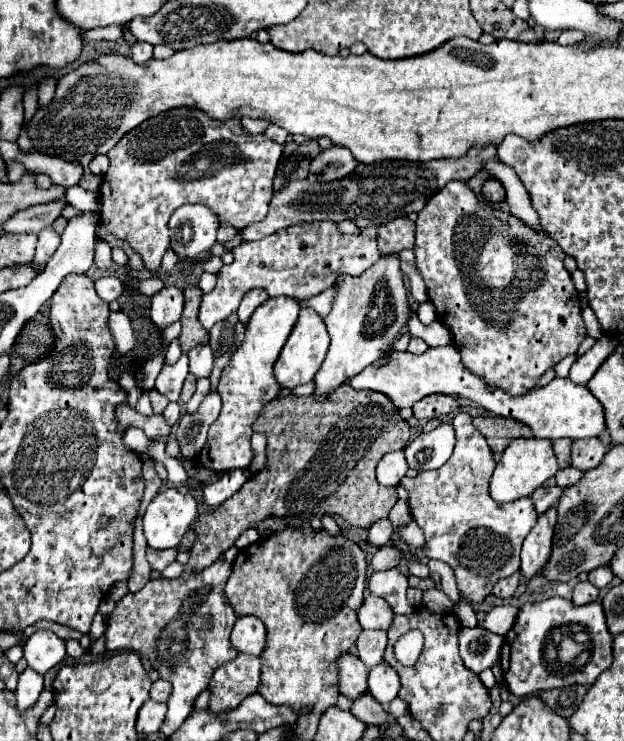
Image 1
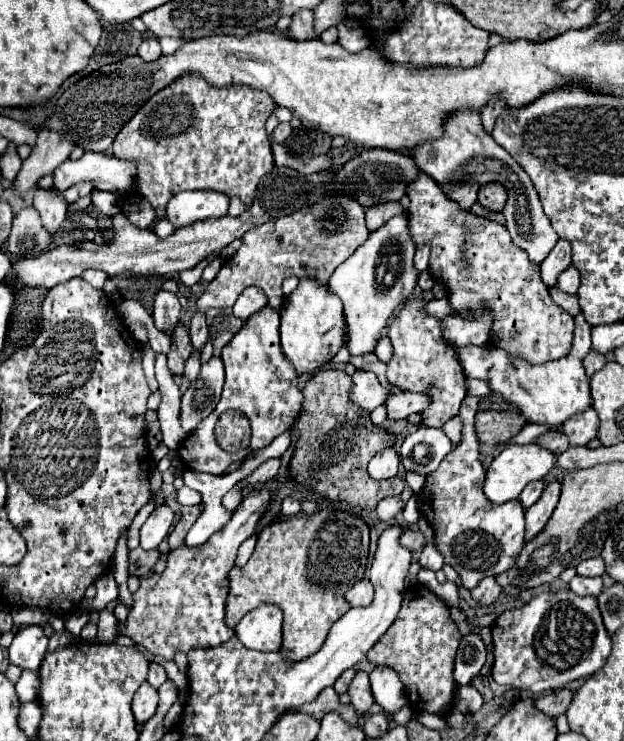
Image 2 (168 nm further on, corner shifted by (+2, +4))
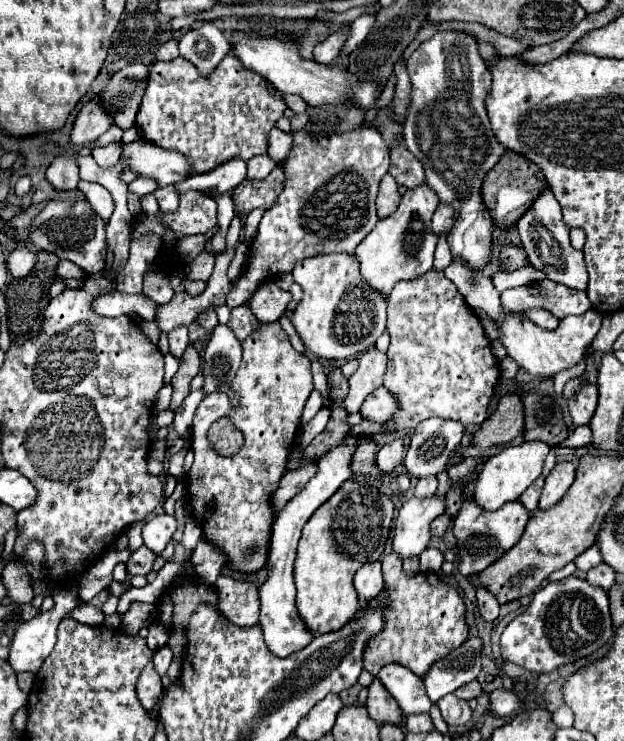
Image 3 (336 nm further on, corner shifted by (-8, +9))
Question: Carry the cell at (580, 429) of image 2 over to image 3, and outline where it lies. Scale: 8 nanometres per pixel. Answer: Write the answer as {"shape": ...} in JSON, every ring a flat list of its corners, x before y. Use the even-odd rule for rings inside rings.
{"shape":[[592,382,584,384,574,396,570,396,568,406,570,406,570,416,576,426,590,422,590,418,596,410,596,402,598,402,598,388]]}

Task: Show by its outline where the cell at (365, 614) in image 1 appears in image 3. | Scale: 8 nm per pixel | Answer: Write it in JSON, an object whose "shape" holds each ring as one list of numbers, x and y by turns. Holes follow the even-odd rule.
{"shape":[[380,562,364,564,354,576,354,588,358,592,360,602,370,600,372,596,378,596,378,592,384,588,384,578,382,578,382,568]]}

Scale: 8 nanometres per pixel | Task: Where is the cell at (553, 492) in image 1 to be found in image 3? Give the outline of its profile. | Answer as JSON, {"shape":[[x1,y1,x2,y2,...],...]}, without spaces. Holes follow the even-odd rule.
{"shape":[[540,476,532,486,526,488,526,492,520,496,520,504,524,504,524,508,528,512,536,510,538,508,538,500,540,500,540,492,542,492,542,486,544,486,544,478]]}

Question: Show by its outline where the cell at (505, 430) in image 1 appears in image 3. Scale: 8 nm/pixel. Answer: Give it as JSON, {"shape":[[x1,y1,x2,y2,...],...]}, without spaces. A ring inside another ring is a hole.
{"shape":[[506,394,500,398,498,408,484,420,472,436,472,446,486,450,494,444,510,442,524,432,524,408,518,394]]}

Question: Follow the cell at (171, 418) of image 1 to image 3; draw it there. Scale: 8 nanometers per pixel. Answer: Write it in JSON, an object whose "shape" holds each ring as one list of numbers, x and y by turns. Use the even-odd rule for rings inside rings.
{"shape":[[203,389,190,392,186,396,186,400,182,402,182,406,174,412,174,428,176,428,176,432,178,432,180,438,188,438,190,436,190,424,192,424,194,412,196,412,198,404,202,402,202,398,204,398]]}

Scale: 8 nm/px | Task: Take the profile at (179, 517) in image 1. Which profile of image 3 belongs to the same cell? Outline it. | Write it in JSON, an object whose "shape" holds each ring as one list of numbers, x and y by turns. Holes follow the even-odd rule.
{"shape":[[158,514,152,520,148,520,142,528,144,544,154,552,162,554,162,550,168,546,172,540,172,534,176,532,176,518,168,514]]}

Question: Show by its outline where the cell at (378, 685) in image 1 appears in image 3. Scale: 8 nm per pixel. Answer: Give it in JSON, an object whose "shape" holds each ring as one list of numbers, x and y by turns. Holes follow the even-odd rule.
{"shape":[[388,664,378,672,378,680,396,698,406,716,430,710,432,702,426,694,424,682,412,670,402,668,400,664]]}

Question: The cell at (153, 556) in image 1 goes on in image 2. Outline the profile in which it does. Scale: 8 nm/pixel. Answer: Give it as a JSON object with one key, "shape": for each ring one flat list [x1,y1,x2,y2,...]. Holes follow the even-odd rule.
{"shape":[[142,547,132,549,130,551,130,575,136,577,146,577,148,573,152,573,152,567,156,565,156,561,160,559,160,551,146,551]]}

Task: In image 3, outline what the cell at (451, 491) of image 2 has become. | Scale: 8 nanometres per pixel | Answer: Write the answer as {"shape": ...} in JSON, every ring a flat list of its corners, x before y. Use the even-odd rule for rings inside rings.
{"shape":[[464,500,460,512,452,520,456,546,460,554,458,572,464,576,472,572,480,572,486,566,490,566,494,560,498,560,502,554,506,554,520,540,528,518,530,518,530,512,524,510,524,506,520,506,518,502,508,502,496,512,486,512,480,506,476,506,474,500]]}

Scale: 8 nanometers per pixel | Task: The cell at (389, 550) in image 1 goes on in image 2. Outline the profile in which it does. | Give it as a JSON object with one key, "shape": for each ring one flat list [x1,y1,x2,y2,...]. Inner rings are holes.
{"shape":[[410,529,410,531,402,533,400,545,406,547,406,549,412,549,412,551,418,551,418,549,424,545,424,537,422,537,420,531,412,531,412,529]]}

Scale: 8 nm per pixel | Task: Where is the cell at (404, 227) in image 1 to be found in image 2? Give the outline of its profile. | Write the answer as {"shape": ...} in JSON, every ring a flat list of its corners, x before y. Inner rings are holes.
{"shape":[[384,203,384,205,376,205,366,209,366,225,370,231,376,231,382,227,382,223,386,223,388,219,402,215,404,207,400,203]]}

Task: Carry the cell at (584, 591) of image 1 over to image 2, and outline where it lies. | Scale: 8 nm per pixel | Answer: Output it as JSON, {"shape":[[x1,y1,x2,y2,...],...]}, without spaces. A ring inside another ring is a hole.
{"shape":[[576,575,570,583,570,589,576,593,576,595,600,595,602,591,602,579,600,577,582,577,582,575]]}

